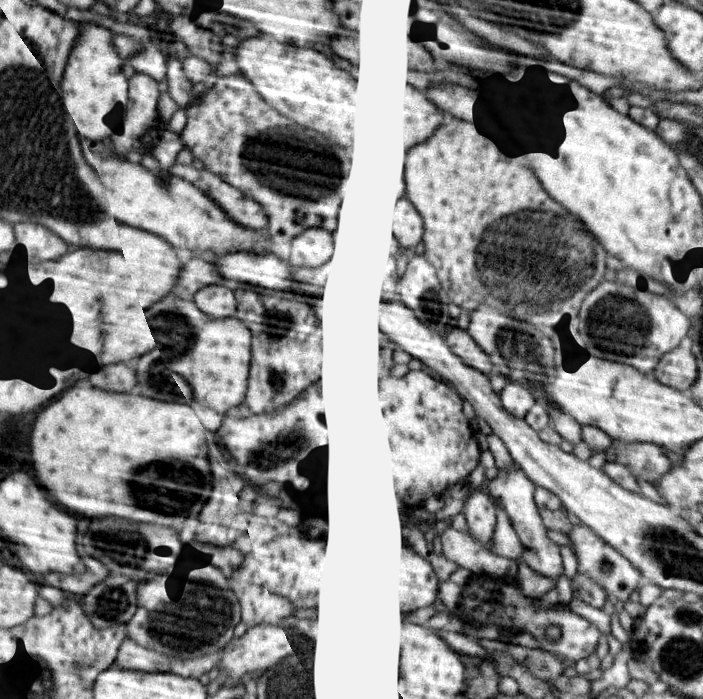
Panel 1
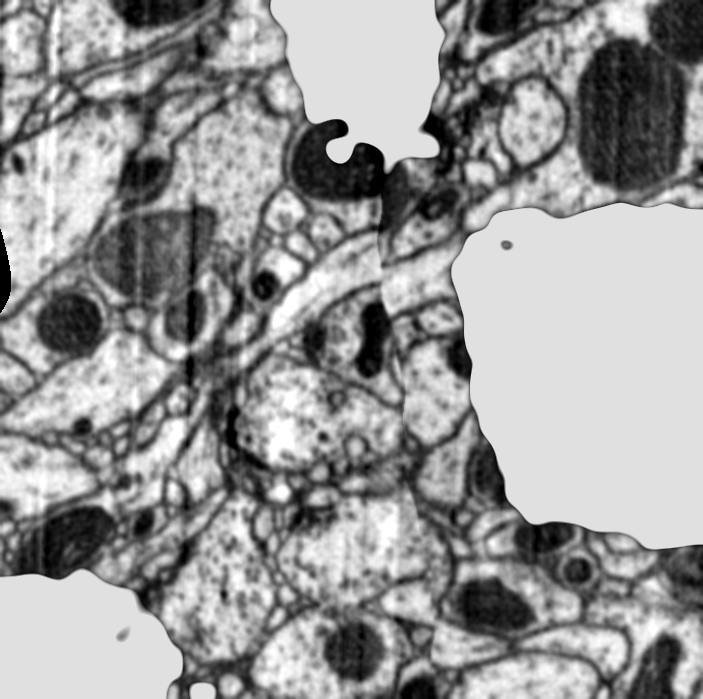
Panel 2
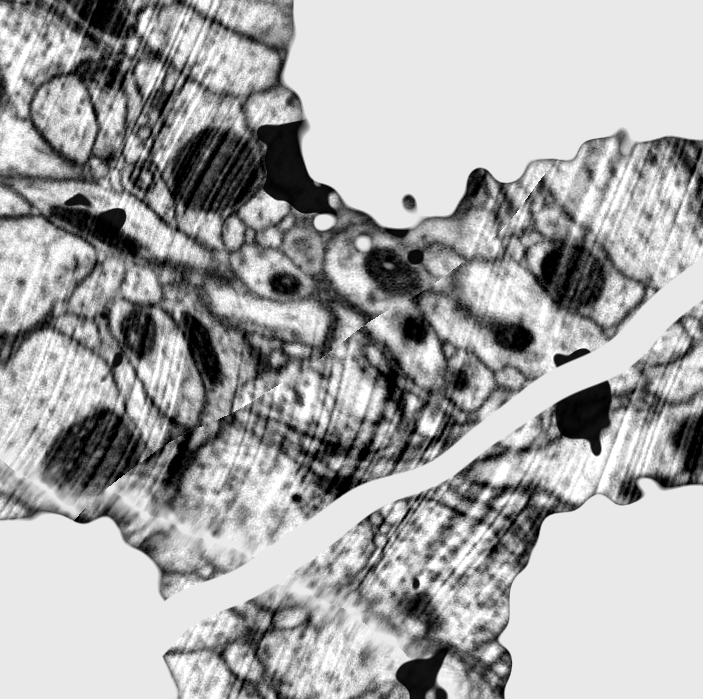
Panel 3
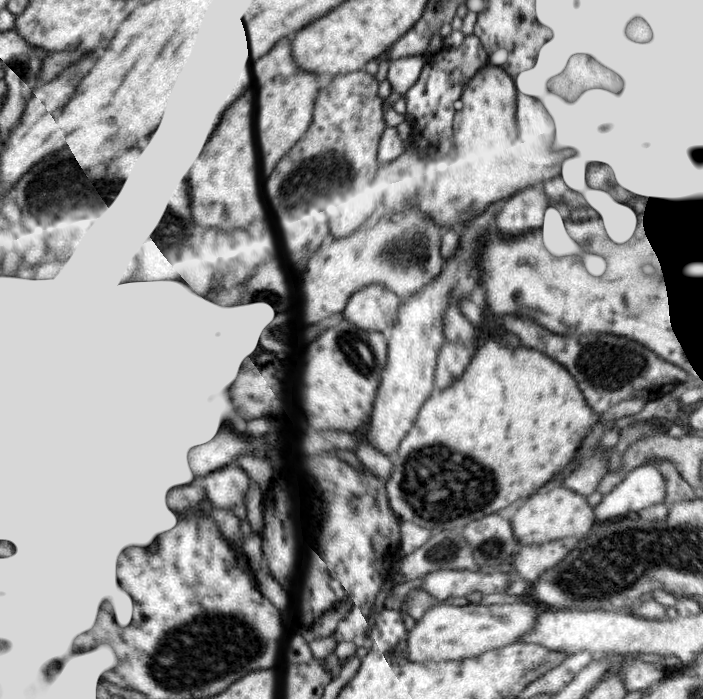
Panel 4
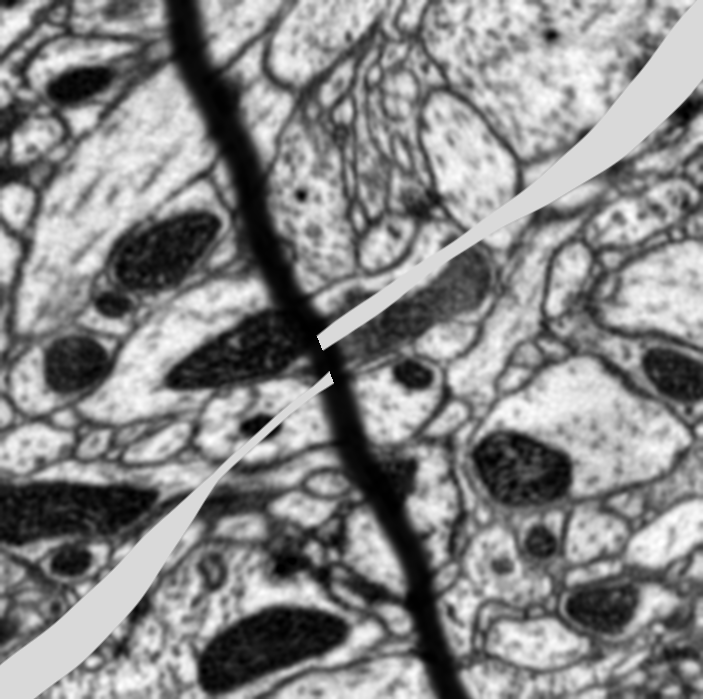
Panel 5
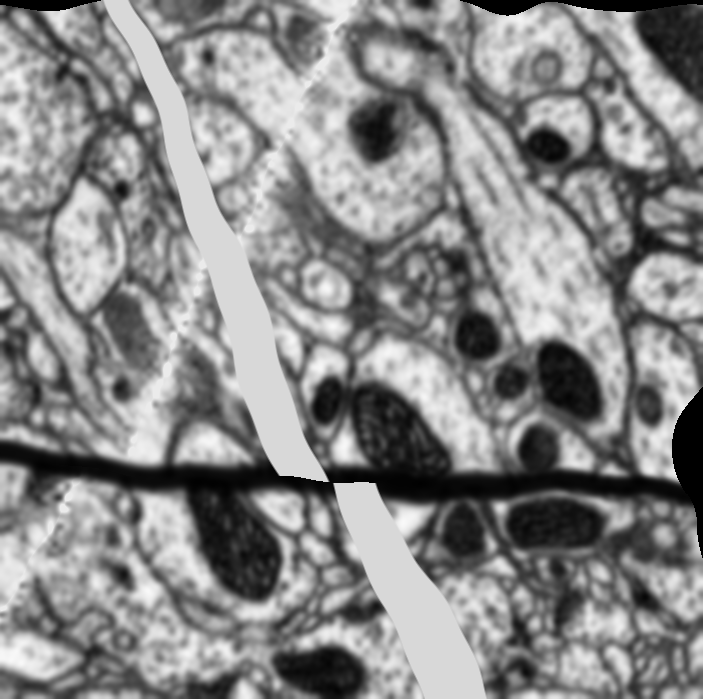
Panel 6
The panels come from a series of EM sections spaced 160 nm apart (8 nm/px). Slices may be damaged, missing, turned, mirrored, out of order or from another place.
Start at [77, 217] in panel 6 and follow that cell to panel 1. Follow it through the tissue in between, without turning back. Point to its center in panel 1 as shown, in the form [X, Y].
[95, 95]

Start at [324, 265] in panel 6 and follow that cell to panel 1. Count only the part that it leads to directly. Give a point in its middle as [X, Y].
[407, 224]

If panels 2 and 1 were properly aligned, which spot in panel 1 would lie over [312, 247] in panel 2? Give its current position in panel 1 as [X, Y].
[326, 258]

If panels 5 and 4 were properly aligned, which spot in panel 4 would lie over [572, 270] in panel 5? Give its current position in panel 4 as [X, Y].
[521, 233]

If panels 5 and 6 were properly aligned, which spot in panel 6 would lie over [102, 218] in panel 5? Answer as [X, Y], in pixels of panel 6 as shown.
[539, 288]

